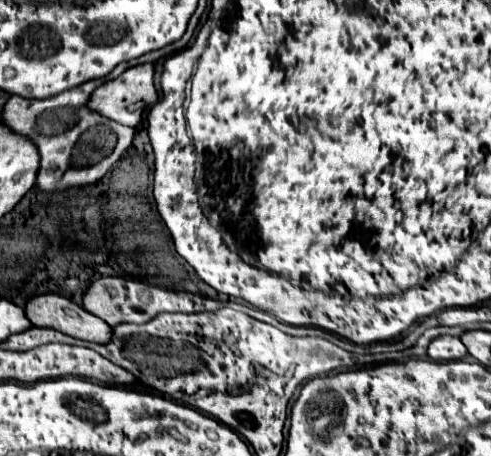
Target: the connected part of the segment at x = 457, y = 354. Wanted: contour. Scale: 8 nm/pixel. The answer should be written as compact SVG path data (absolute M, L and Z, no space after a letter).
M439 336L429 344L429 358L435 362L449 362L461 360L467 356L463 342L457 336Z

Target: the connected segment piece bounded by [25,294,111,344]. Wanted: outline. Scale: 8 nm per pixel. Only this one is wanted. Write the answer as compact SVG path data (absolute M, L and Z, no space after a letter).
M41 294L29 298L25 312L33 326L53 328L79 340L107 344L111 338L109 324L101 322L97 316L91 316L81 306L59 294Z

